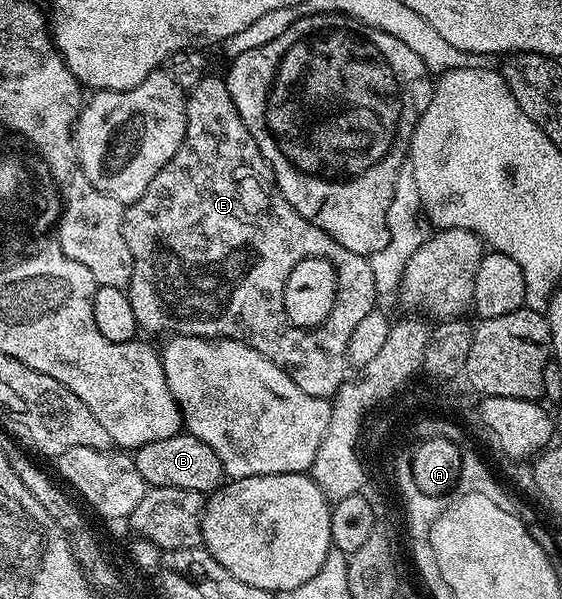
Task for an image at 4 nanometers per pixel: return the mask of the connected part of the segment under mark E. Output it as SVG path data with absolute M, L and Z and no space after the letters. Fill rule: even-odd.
M204 76L200 79L200 83L196 83L196 87L192 87L188 91L186 134L180 143L180 151L176 151L176 155L172 155L172 159L162 168L160 175L156 175L156 179L152 179L152 183L148 183L148 191L144 191L144 195L140 195L140 199L136 199L122 210L124 243L128 243L128 251L132 251L132 279L128 286L132 311L136 311L139 330L145 332L147 329L150 333L166 333L165 335L175 337L212 337L223 341L244 343L248 347L260 351L260 355L264 355L264 359L272 359L272 363L276 363L276 367L280 367L280 371L284 371L288 375L288 379L292 379L292 383L296 383L296 387L300 387L300 391L304 391L307 395L330 399L348 379L346 356L348 355L348 339L352 339L352 331L356 331L356 326L364 320L364 315L371 313L380 301L380 294L376 291L376 279L372 279L370 258L356 255L354 249L340 247L340 243L336 239L332 239L332 235L328 235L324 231L320 231L320 227L308 223L306 217L301 217L298 210L290 206L282 192L279 191L278 184L274 182L272 167L264 159L260 147L256 147L256 139L252 139L248 127L244 127L244 119L240 119L240 115L236 111L236 103L232 103L232 97L233 95L228 91L226 82L221 76ZM309 257L322 257L324 260L330 261L335 269L338 290L334 306L327 318L313 329L302 329L294 326L286 314L285 283L288 282L292 269L301 260Z

